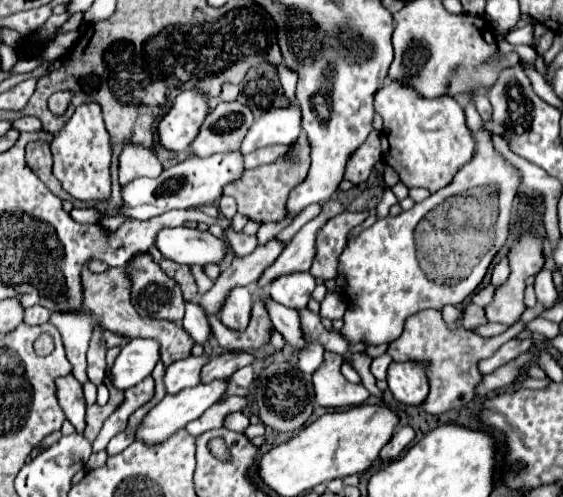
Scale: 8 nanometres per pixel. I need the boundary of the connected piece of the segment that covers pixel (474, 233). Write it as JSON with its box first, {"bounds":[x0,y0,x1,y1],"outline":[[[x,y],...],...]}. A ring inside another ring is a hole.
{"bounds":[338,100,520,344],"outline":[[[470,100],[464,102],[464,112],[466,112],[468,128],[472,128],[474,138],[478,142],[478,154],[466,166],[460,168],[452,184],[440,188],[440,192],[434,192],[428,200],[414,204],[408,212],[400,212],[398,216],[386,216],[374,222],[374,226],[364,230],[356,240],[348,242],[348,246],[344,248],[340,256],[338,272],[346,274],[346,280],[348,280],[346,298],[350,300],[350,306],[352,306],[346,310],[344,326],[340,332],[352,344],[360,340],[366,340],[368,344],[392,342],[402,334],[404,320],[410,314],[416,314],[426,308],[442,310],[446,302],[454,306],[460,304],[482,282],[488,264],[506,242],[508,224],[514,210],[514,196],[520,186],[520,174],[494,150],[492,138],[484,130],[484,122]],[[422,220],[428,222],[428,230],[420,232],[420,236],[422,236],[422,242],[428,242],[428,246],[422,246],[422,254],[418,258],[414,234]]]}

